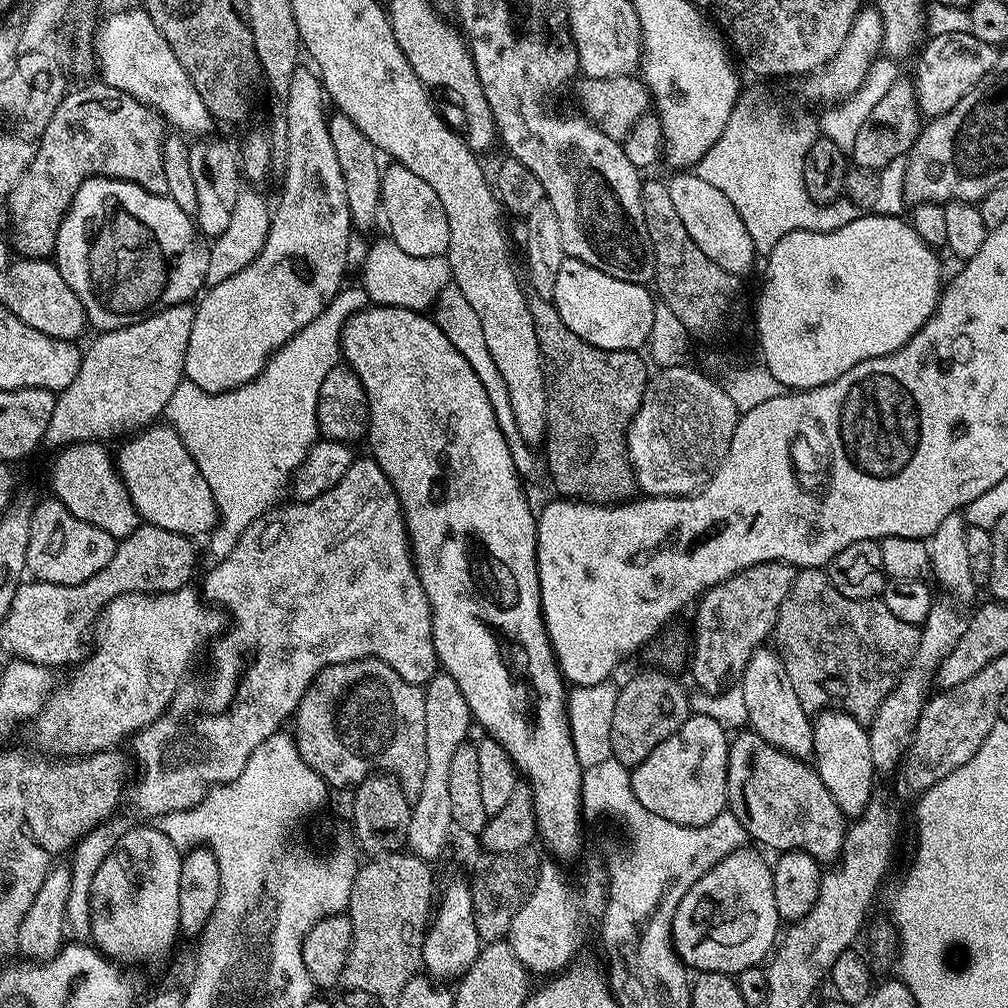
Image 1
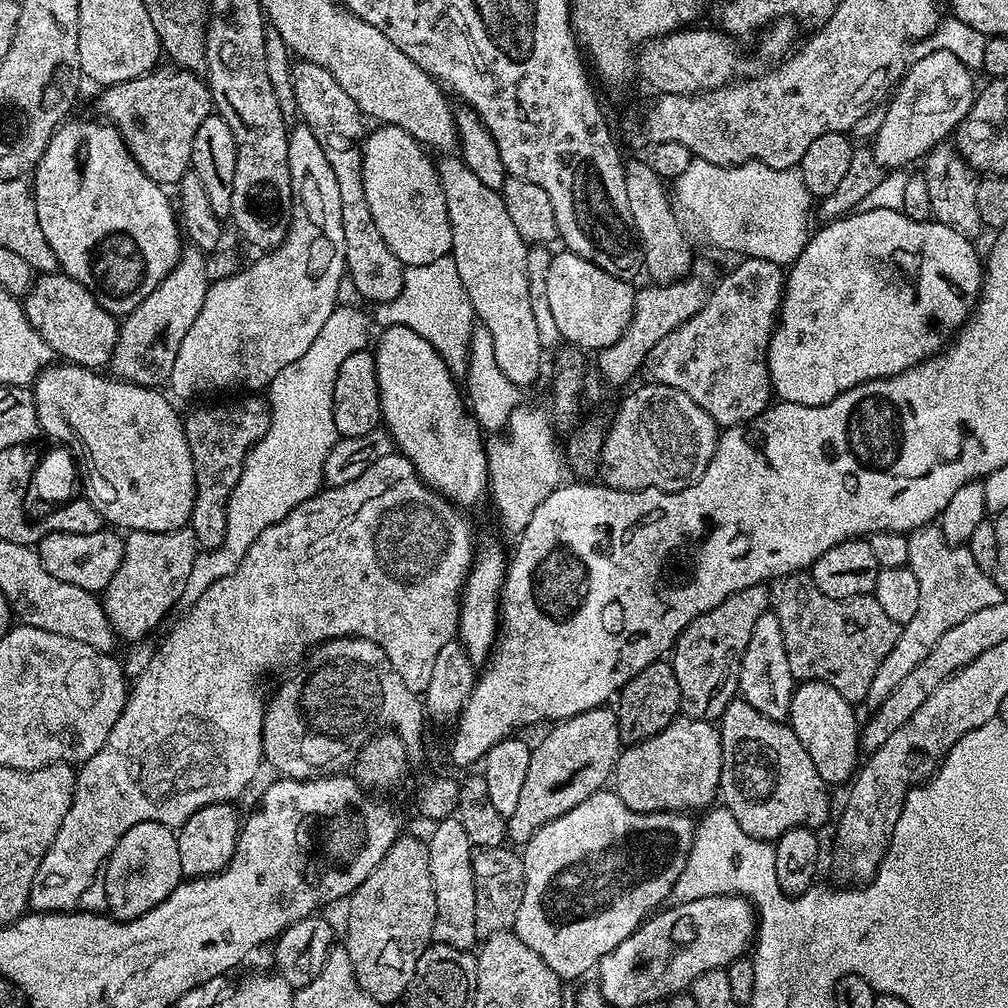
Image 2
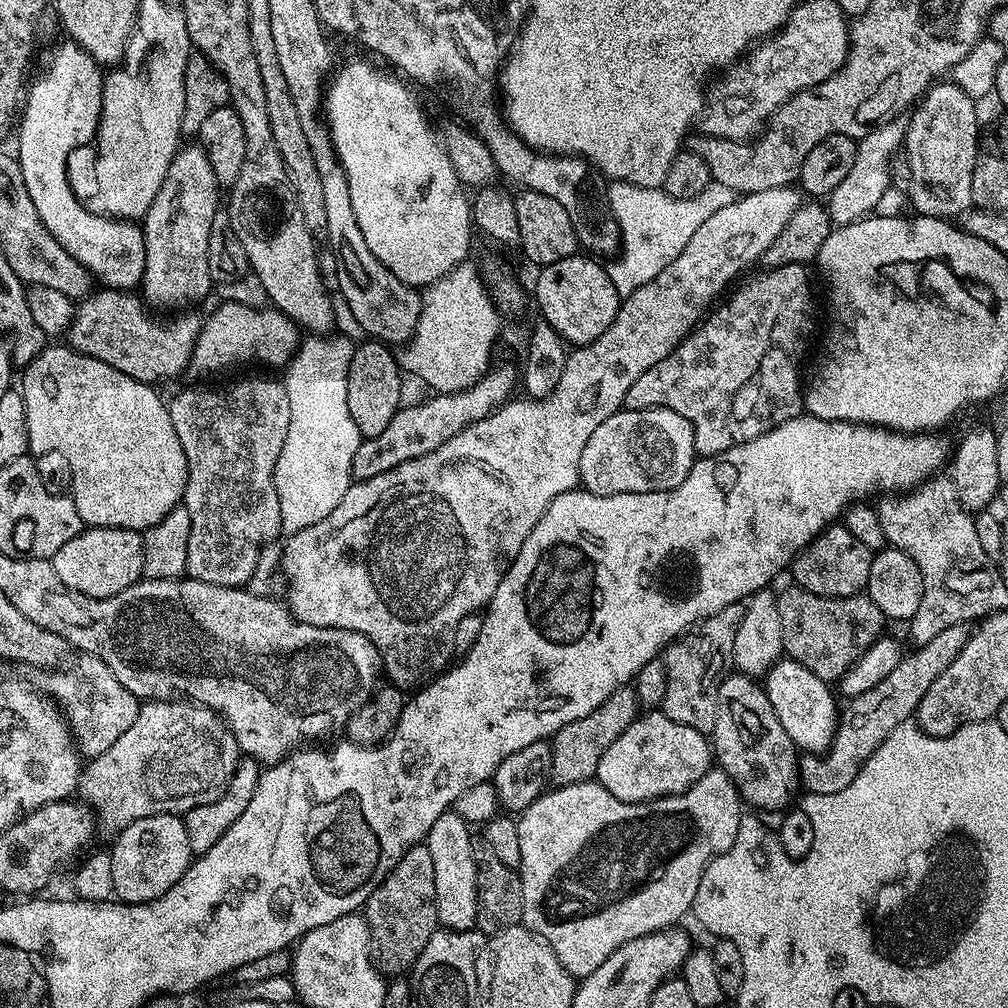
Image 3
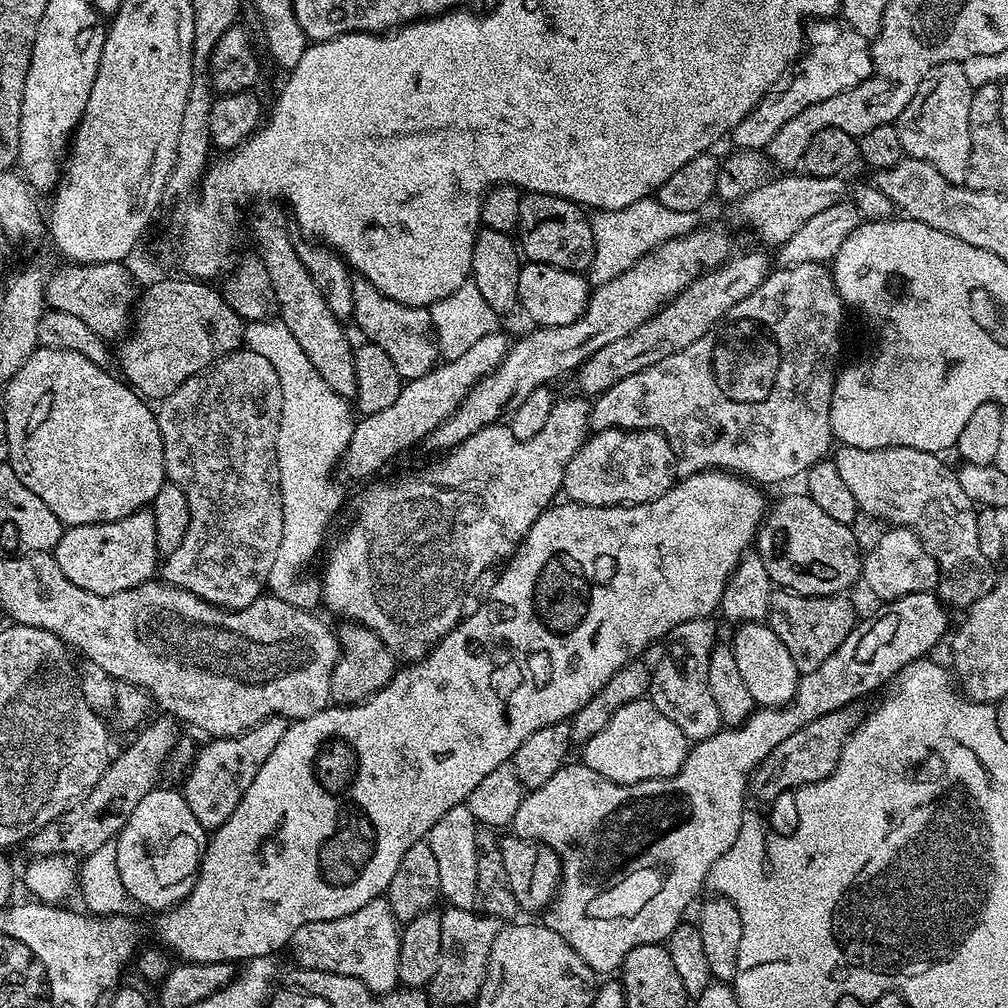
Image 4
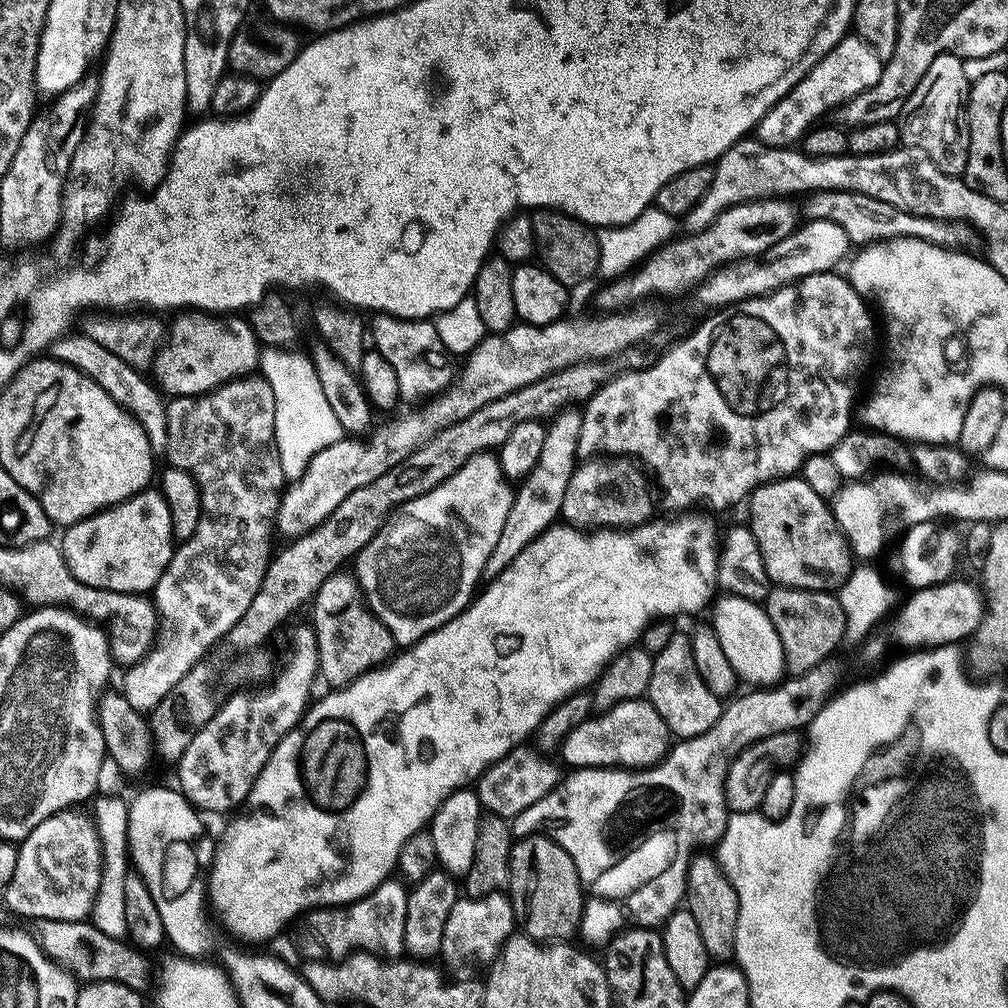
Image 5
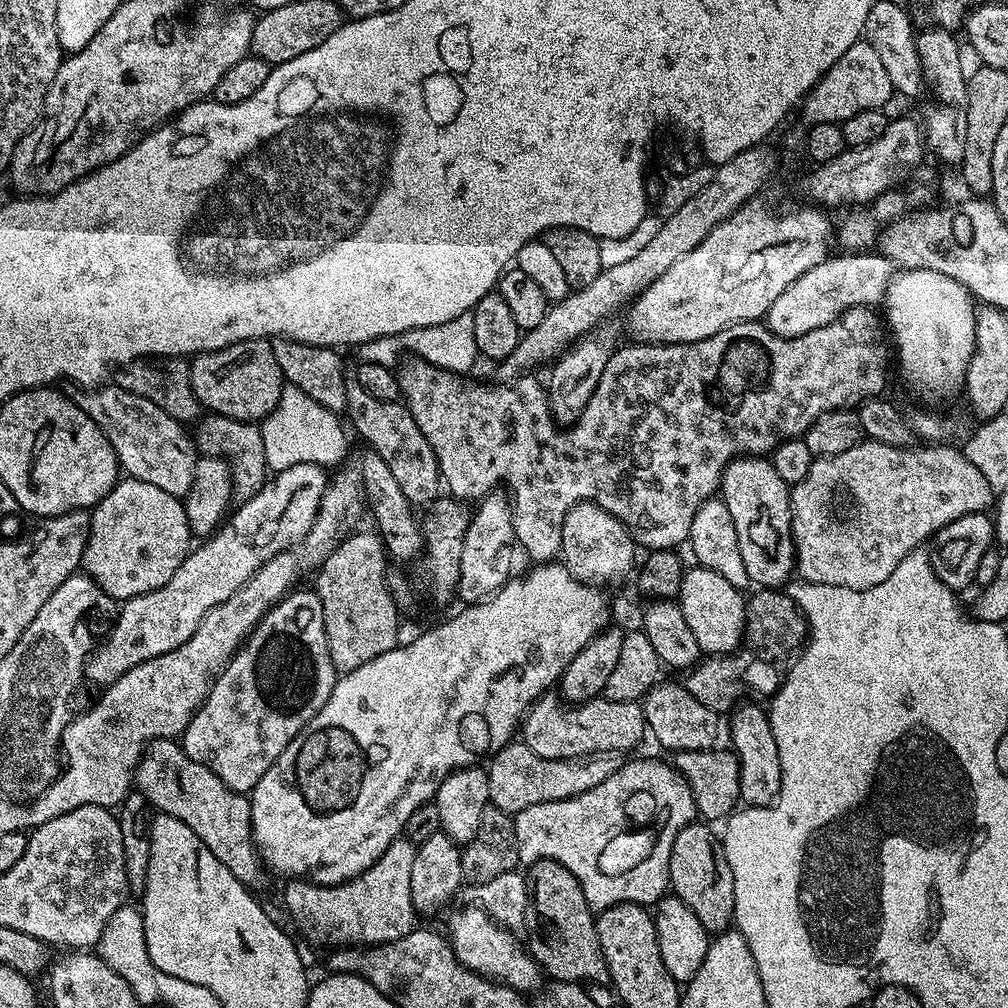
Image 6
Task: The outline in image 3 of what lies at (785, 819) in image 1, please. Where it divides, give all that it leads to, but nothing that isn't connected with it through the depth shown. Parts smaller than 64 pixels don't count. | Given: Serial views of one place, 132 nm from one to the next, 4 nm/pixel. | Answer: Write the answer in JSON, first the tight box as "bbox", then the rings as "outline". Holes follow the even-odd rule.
{"bbox":[710,671,798,810],"outline":[[[733,671],[721,680],[710,743],[715,763],[734,782],[745,805],[779,810],[789,807],[788,799],[796,788],[798,792],[798,749],[778,722],[770,698],[753,677]]]}

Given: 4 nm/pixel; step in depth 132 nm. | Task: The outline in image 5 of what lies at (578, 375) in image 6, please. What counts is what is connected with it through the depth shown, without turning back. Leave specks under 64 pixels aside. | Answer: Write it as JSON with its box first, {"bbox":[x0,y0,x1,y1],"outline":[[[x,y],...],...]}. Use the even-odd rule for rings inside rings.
{"bbox":[483,406,583,581],"outline":[[[566,406],[559,410],[547,425],[543,438],[542,451],[538,462],[531,468],[528,476],[521,481],[513,495],[510,512],[506,516],[505,525],[502,526],[501,537],[490,552],[490,556],[483,564],[483,581],[492,580],[506,566],[512,564],[529,545],[536,540],[548,527],[551,527],[560,516],[562,500],[565,498],[566,486],[578,464],[576,455],[578,438],[581,437],[583,411],[574,406]]]}

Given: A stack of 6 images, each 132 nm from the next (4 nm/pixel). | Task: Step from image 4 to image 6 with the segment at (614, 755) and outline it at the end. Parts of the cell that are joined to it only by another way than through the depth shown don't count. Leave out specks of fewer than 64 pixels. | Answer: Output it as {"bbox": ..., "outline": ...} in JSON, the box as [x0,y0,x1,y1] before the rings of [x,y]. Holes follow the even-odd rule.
{"bbox":[522,694,646,760],"outline":[[[545,694],[528,709],[522,721],[522,742],[542,758],[579,760],[606,752],[624,754],[627,748],[634,747],[646,736],[644,710],[637,702],[614,702],[597,698],[564,708],[560,708],[560,704],[562,700],[559,695]]]}

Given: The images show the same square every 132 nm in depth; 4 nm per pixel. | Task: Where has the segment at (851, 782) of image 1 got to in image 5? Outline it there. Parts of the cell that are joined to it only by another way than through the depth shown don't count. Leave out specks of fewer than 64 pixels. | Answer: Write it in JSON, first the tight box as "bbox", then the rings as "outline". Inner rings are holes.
{"bbox":[710,594,786,685],"outline":[[[724,594],[721,597],[720,601],[717,599],[711,605],[710,627],[712,633],[718,638],[718,646],[722,646],[722,654],[726,654],[730,666],[734,666],[737,677],[743,683],[744,680],[748,683],[745,685],[775,685],[785,675],[786,669],[784,651],[770,618],[757,601],[731,594]]]}

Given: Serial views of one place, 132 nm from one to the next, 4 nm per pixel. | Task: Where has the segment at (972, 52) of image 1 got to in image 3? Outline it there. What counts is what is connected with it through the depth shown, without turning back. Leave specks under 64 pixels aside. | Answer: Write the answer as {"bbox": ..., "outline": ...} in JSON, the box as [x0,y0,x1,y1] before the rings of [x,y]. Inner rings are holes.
{"bbox":[826,118,905,225],"outline":[[[893,118],[875,125],[865,136],[859,137],[850,172],[846,174],[846,178],[842,182],[838,183],[837,188],[826,197],[828,218],[833,225],[852,224],[856,220],[863,220],[869,214],[875,213],[878,198],[893,183],[892,159],[895,158],[896,152],[898,156],[901,151],[905,127],[903,119]]]}

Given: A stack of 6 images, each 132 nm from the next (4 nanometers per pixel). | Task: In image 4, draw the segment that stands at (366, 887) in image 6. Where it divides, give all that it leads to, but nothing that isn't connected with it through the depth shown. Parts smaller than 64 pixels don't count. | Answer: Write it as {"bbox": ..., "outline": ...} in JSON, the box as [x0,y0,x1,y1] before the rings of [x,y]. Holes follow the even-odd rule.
{"bbox":[290,896,401,992],"outline":[[[376,896],[366,902],[366,906],[342,918],[306,922],[306,926],[298,926],[292,935],[290,953],[301,968],[346,974],[350,978],[358,978],[358,982],[365,984],[372,992],[391,992],[400,984],[400,934],[401,929],[396,915],[390,910],[390,902],[384,896]]]}

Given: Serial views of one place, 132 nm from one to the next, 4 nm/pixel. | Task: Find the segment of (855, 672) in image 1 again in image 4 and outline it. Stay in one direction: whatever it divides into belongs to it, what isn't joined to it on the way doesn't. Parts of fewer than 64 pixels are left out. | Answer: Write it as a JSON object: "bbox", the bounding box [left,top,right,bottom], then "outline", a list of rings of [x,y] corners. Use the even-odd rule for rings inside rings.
{"bbox":[768,590,857,672],"outline":[[[787,590],[773,591],[768,607],[769,628],[782,638],[782,646],[790,650],[790,658],[794,658],[797,672],[813,672],[830,658],[846,642],[846,638],[857,627],[856,608],[844,594],[834,596],[803,596]]]}

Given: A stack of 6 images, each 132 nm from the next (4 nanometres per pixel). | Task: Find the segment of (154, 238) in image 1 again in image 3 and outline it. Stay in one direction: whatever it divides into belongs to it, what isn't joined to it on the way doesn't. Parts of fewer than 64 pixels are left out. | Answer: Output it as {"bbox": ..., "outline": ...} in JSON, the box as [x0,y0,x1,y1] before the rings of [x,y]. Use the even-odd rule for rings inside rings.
{"bbox":[18,42,146,290],"outline":[[[65,42],[60,44],[48,56],[48,65],[44,68],[44,73],[37,78],[27,89],[26,95],[22,100],[22,111],[18,116],[18,128],[20,124],[20,152],[18,151],[18,159],[20,162],[20,169],[22,170],[22,178],[26,182],[26,190],[30,190],[30,202],[34,202],[34,210],[38,210],[38,218],[42,218],[42,222],[46,226],[46,230],[50,230],[50,234],[54,234],[56,241],[69,252],[78,263],[91,272],[97,281],[101,280],[101,285],[118,288],[121,290],[132,290],[141,283],[143,278],[143,270],[146,266],[146,246],[144,245],[144,229],[139,223],[125,222],[117,220],[110,216],[97,214],[91,207],[86,206],[79,200],[78,197],[72,193],[72,188],[68,185],[68,159],[72,156],[72,151],[75,148],[80,148],[83,144],[91,145],[96,138],[96,131],[100,125],[100,115],[102,114],[102,90],[104,89],[105,73],[102,71],[101,65],[96,63],[94,58],[90,58],[90,54],[86,54],[86,50],[82,50],[77,44]]]}

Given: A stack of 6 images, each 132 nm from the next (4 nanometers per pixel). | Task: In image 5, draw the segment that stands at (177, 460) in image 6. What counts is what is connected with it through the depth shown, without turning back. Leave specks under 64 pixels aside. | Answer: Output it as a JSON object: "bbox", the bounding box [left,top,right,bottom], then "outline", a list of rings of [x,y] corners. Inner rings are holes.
{"bbox":[50,334,168,453],"outline":[[[69,334],[61,340],[56,340],[50,349],[51,359],[61,360],[63,364],[76,368],[83,376],[88,376],[100,386],[115,404],[120,405],[140,425],[153,453],[163,453],[168,447],[168,431],[166,430],[168,409],[161,389],[147,375],[135,372],[133,368],[126,366],[122,358],[114,358],[110,350],[98,346],[98,342],[91,340],[87,334],[76,335]]]}

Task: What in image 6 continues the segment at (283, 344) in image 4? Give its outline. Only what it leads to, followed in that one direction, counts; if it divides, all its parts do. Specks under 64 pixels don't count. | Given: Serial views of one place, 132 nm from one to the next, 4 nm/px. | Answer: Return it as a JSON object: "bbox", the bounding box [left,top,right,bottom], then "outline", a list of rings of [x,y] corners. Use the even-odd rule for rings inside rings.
{"bbox":[259,386,348,473],"outline":[[[291,386],[284,387],[278,406],[259,425],[269,469],[278,473],[299,464],[319,464],[325,470],[331,469],[331,464],[343,465],[344,455],[348,452],[348,440],[344,437],[345,425],[342,420],[340,425],[340,420],[337,413],[314,402],[310,394]]]}

